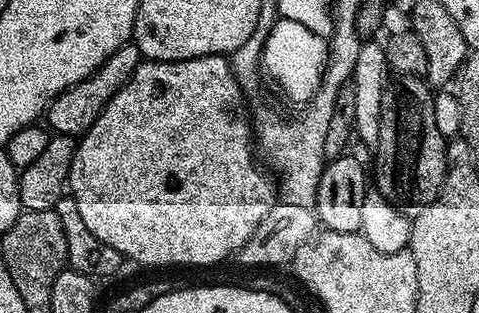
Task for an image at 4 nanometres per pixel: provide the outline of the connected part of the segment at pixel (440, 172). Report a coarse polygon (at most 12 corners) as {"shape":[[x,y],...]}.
{"shape":[[432,87],[383,92],[373,186],[398,208],[439,197],[449,142]]}

